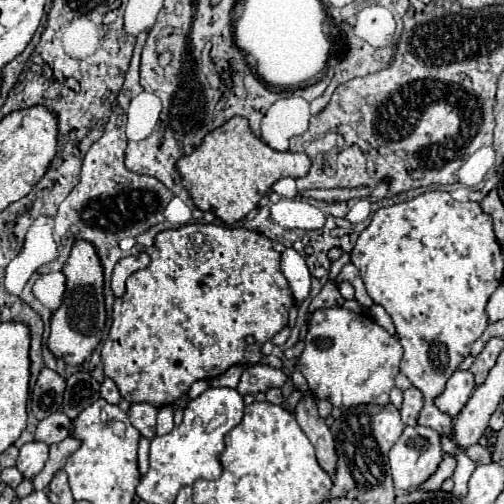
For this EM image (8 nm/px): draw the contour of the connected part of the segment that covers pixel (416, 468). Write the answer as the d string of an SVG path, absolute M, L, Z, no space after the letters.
M407 426L389 452L389 466L397 490L423 484L443 458L441 434L425 426Z

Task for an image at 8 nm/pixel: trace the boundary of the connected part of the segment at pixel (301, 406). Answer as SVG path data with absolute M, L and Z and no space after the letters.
M303 394L303 398L299 400L299 404L295 408L295 418L297 418L299 426L303 428L303 432L307 434L307 438L311 440L321 468L333 476L333 468L337 462L333 434L327 428L325 420L317 414L317 402L311 394Z

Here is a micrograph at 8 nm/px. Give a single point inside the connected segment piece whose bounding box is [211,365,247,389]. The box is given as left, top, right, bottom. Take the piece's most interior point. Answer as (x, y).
(230, 378)

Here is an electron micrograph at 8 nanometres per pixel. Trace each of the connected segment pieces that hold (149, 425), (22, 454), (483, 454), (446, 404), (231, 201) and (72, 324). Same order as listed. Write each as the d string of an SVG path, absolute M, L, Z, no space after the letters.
M131 404L129 410L129 420L131 424L141 432L143 438L153 440L155 434L155 416L157 416L157 408L151 404Z
M27 442L21 446L19 450L19 458L17 458L17 468L25 478L33 478L35 474L41 472L41 468L45 466L49 456L49 446L45 442Z
M475 444L473 448L469 448L465 454L467 454L475 464L489 464L489 462L491 462L491 452L489 452L485 446L479 446L479 444Z
M453 372L451 378L447 380L445 384L445 390L435 398L435 406L455 418L461 408L467 404L467 400L471 398L473 394L473 388L475 388L475 382L473 382L473 374L471 372Z
M235 116L235 118L227 120L221 128L217 128L209 136L205 136L201 146L197 146L193 154L183 156L177 162L177 170L179 170L181 178L187 184L191 184L189 192L191 192L191 198L193 198L195 206L203 212L213 212L221 222L225 222L229 226L243 220L269 194L269 188L277 180L281 180L281 178L301 178L309 172L309 168L311 168L309 156L305 156L301 152L277 152L277 150L269 148L261 138L257 138L251 132L249 120L243 118L243 116Z
M77 240L73 252L63 268L67 276L67 292L63 304L51 318L51 336L47 340L49 350L55 358L63 358L71 366L81 366L91 358L93 350L99 346L105 328L105 304L103 304L103 268L95 254L93 244Z

